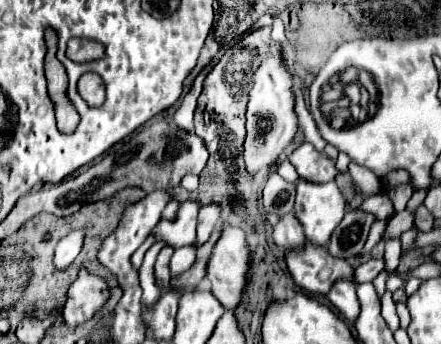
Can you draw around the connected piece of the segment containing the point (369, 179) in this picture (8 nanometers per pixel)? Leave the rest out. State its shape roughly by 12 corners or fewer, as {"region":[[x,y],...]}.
{"region":[[351,161],[348,172],[363,195],[381,192],[381,180]]}

